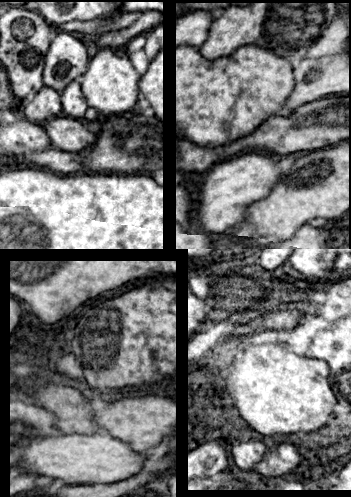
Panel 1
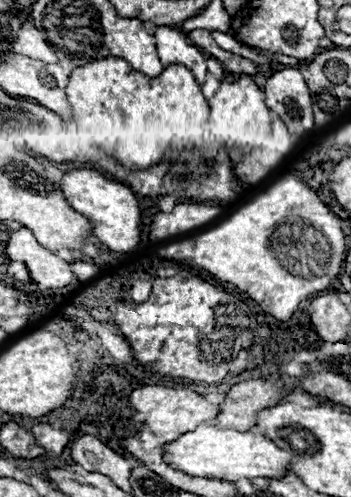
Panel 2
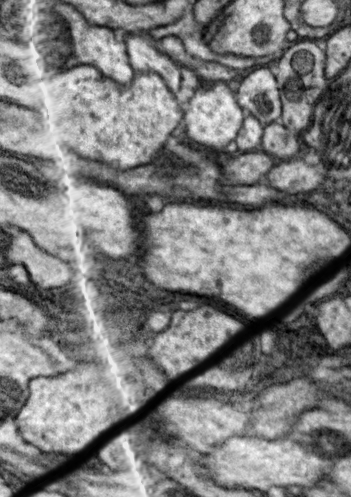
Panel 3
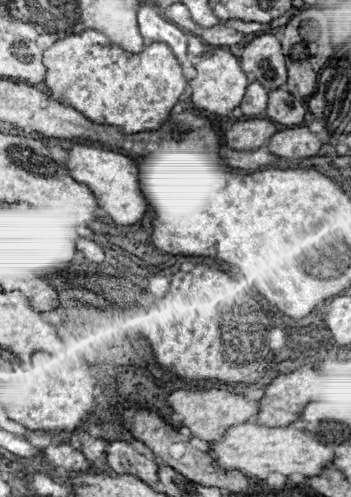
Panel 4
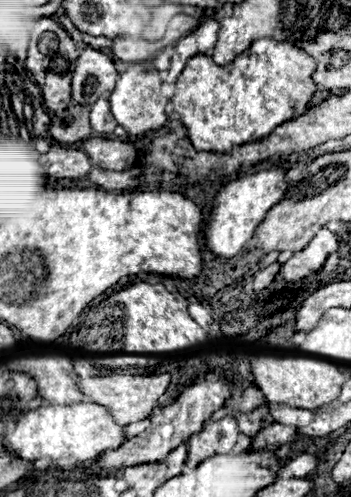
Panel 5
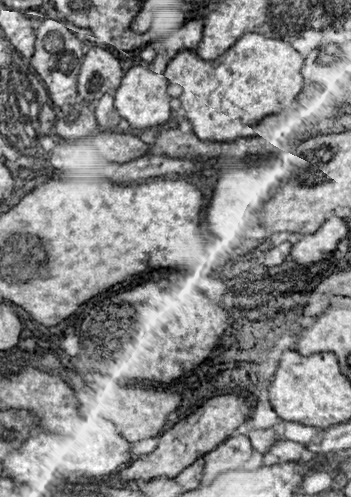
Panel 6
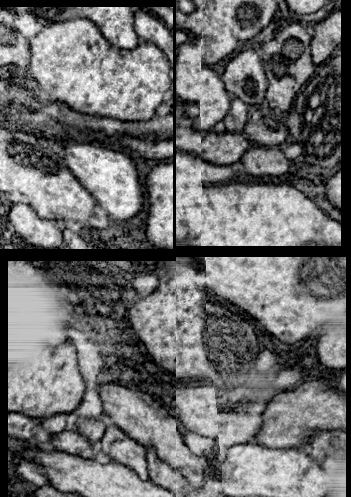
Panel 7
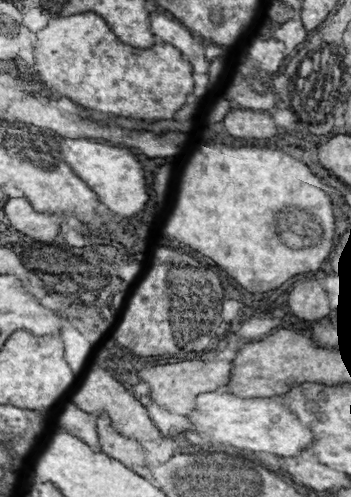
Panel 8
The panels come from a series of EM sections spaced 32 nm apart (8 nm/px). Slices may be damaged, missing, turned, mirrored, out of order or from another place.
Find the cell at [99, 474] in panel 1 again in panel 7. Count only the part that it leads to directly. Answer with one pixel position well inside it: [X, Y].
[249, 471]

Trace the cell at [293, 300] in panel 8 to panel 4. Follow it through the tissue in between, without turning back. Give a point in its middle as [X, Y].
[345, 321]

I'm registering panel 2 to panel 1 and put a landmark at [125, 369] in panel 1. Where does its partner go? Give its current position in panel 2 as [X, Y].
[189, 360]

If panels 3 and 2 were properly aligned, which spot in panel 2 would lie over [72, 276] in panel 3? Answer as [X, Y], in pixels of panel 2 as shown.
[72, 279]

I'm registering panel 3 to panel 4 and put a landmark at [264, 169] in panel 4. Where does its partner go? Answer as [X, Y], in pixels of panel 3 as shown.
[261, 205]

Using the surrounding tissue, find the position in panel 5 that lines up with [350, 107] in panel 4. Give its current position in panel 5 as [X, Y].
[7, 122]

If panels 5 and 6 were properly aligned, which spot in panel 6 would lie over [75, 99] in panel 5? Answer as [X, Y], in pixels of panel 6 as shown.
[81, 95]

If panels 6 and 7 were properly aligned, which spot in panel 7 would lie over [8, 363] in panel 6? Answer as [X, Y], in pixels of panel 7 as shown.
[328, 382]

